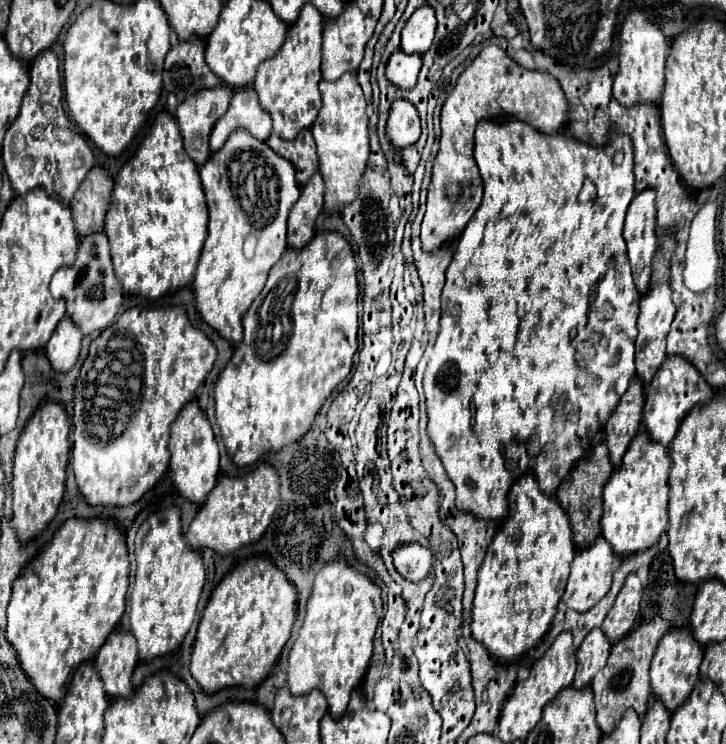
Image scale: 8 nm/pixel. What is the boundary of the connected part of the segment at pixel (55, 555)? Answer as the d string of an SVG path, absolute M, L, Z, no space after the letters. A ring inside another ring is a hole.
M70 518L62 524L62 528L54 534L52 542L36 556L36 560L32 560L32 564L28 564L28 568L24 568L24 576L20 576L20 580L16 580L16 592L12 592L12 600L8 604L8 624L6 624L6 638L12 644L12 648L16 650L18 662L22 666L22 670L26 672L26 676L30 678L30 682L34 684L34 688L38 690L38 694L42 694L46 700L60 704L62 698L66 696L66 690L70 686L70 676L76 672L76 668L82 662L90 662L96 658L96 652L100 650L100 646L106 642L108 634L114 632L124 616L126 610L126 590L128 590L128 550L126 550L126 542L124 542L124 534L120 532L120 528L116 528L112 522L106 520L76 520Z

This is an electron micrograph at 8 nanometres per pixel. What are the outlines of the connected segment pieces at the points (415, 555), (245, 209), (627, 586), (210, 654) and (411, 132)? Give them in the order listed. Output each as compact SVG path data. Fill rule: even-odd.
M418 542L398 544L392 550L392 560L398 574L402 574L406 580L422 580L432 566L430 550Z
M236 130L228 138L224 148L210 156L208 164L200 168L200 178L202 178L208 212L210 212L210 222L208 222L208 238L204 242L204 250L198 262L192 290L194 290L196 306L202 320L208 326L212 326L230 344L240 344L242 342L242 316L252 306L254 298L262 292L272 266L288 248L286 218L300 196L300 188L294 180L292 164L276 156L276 152L272 152L266 142L258 142L254 136L248 136L248 132L244 130ZM248 234L254 234L258 238L256 252L252 258L246 258L242 252L242 246Z
M630 574L616 598L612 612L608 612L602 624L602 632L612 644L626 638L634 628L640 610L640 598L642 598L642 584L636 574Z
M250 558L224 576L224 580L214 588L210 602L202 614L202 622L198 626L198 634L192 650L190 674L200 684L202 692L214 694L222 688L232 688L232 686L254 688L264 678L270 676L284 644L290 638L292 624L296 620L296 596L298 596L296 588L290 584L284 572L280 572L266 558Z
M400 98L392 104L386 134L396 148L406 148L418 140L420 116L418 116L418 110L412 102Z

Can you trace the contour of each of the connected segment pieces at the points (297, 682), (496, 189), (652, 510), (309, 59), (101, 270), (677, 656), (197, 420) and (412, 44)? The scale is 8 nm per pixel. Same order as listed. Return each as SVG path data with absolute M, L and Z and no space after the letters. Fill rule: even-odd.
M332 560L328 566L320 570L320 574L314 580L314 590L306 606L306 618L300 628L298 640L294 642L288 658L288 688L292 696L306 696L314 688L322 690L328 706L330 716L340 720L346 712L348 700L352 690L356 690L368 670L368 660L372 656L372 640L382 614L382 596L380 588L366 576L350 568L344 560Z
M508 118L508 120L486 120L486 122L480 122L478 128L476 128L476 138L474 138L474 158L476 158L476 164L480 168L480 174L482 174L482 180L484 180L484 198L482 198L482 204L480 208L474 212L472 220L468 222L468 228L464 230L464 236L460 236L458 240L458 246L456 246L456 252L454 252L454 258L448 266L448 272L446 272L446 284L444 284L444 292L442 292L442 318L440 318L440 334L438 334L438 340L434 344L434 350L430 354L430 360L428 360L428 366L426 366L426 372L424 372L424 394L426 394L426 412L428 412L428 426L426 426L426 432L428 432L428 438L436 450L436 456L440 458L440 462L444 464L446 468L446 474L448 478L454 482L456 486L456 498L454 498L454 504L458 510L462 512L468 512L480 520L504 520L506 516L506 494L510 490L510 486L526 476L526 474L532 474L538 478L540 482L540 488L554 496L554 492L558 490L558 486L566 480L566 476L572 472L574 464L584 458L584 454L602 442L604 438L604 426L610 418L610 414L616 410L622 394L628 390L628 384L630 380L636 376L636 366L634 366L634 342L636 342L636 316L638 316L638 302L640 302L640 294L636 292L636 286L634 286L634 280L632 280L632 272L630 272L630 264L616 264L616 256L626 256L626 242L624 242L624 236L622 236L622 230L624 230L624 218L626 218L626 210L634 198L634 152L632 152L632 144L628 144L628 140L624 140L624 136L620 134L612 134L612 144L608 144L608 148L594 148L594 146L588 146L580 140L574 140L566 134L554 134L554 136L542 136L540 132L532 130L532 126L524 124L524 122L516 122L516 118ZM584 180L592 180L598 188L598 198L592 200L592 202L586 202L586 204L580 204L578 202L578 194L580 194L580 188L582 188L582 182Z
M646 432L632 440L620 468L604 486L604 514L600 520L602 538L620 556L644 552L654 546L668 526L668 472L670 456L664 448L652 448Z
M304 4L296 24L288 28L288 36L280 52L258 66L258 74L254 80L258 102L272 118L272 132L284 140L294 140L298 132L310 128L310 124L316 120L320 112L322 106L318 90L318 84L322 80L320 48L322 48L322 16L316 8L312 8L312 4Z
M98 232L82 238L74 266L68 270L66 276L56 278L50 288L56 298L66 300L66 316L80 328L84 336L92 334L94 330L104 330L112 326L124 298L122 298L120 282L116 280L112 270L110 246L106 234Z
M688 628L670 630L658 644L658 650L652 658L650 666L650 688L656 698L660 698L668 712L674 712L684 700L690 696L694 684L698 682L698 668L702 660L702 648L692 640L692 632Z
M196 400L186 404L182 408L180 416L176 418L176 422L172 424L168 450L172 454L172 458L170 458L170 472L172 472L172 480L174 480L176 490L186 500L190 500L192 504L204 504L208 492L216 486L220 466L218 466L218 444L214 440L212 426L206 420L206 416L200 410Z
M432 6L418 8L402 28L402 48L404 52L424 54L436 32L436 12Z

